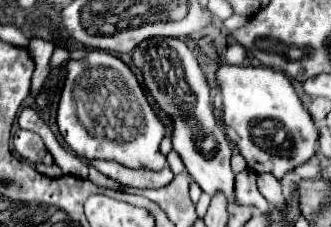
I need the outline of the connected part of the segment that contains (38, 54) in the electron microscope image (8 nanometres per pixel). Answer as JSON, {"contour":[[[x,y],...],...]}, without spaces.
{"contour":[[[31,37],[29,41],[29,55],[33,57],[35,61],[35,73],[33,73],[33,87],[31,87],[31,93],[33,97],[37,95],[43,79],[47,77],[49,73],[49,59],[51,59],[51,53],[55,49],[55,45],[51,41],[43,41],[43,39],[37,39],[37,37]]]}

